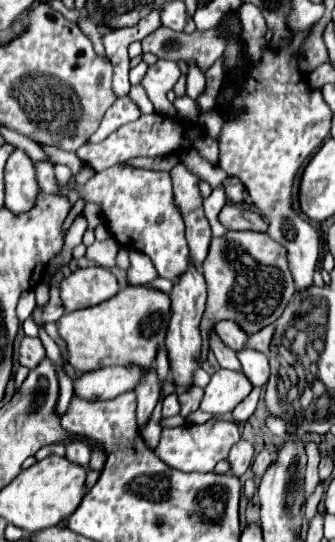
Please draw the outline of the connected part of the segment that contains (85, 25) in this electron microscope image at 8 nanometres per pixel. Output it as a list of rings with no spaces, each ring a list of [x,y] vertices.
[[[90,18],[81,19],[78,22],[78,26],[82,30],[82,32],[84,32],[84,34],[86,34],[86,36],[90,38],[97,54],[103,58],[106,58],[107,56],[102,41],[102,35],[98,30],[98,26],[93,23]]]

